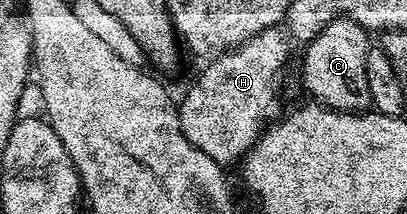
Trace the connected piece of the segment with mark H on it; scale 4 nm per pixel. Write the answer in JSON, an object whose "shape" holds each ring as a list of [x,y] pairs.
{"shape":[[[283,28],[267,29],[236,49],[207,62],[208,70],[196,77],[184,98],[179,98],[180,130],[198,151],[206,151],[221,167],[243,162],[269,120],[268,112],[280,93],[288,52],[294,48]]]}

